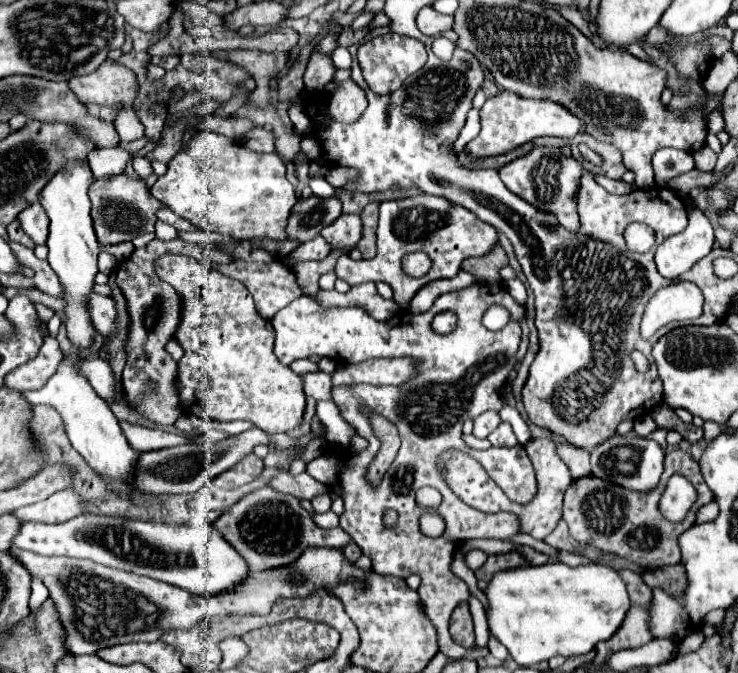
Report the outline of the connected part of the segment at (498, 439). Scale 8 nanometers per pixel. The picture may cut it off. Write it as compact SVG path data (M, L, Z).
M500 423L498 429L488 437L488 441L494 447L514 447L518 443L516 435L514 435L514 431L512 431L512 427L508 423Z

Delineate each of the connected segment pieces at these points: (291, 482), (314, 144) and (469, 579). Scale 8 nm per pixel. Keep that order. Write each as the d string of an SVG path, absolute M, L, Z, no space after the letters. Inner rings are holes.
M282 471L280 475L276 475L270 481L270 487L274 487L276 491L282 491L282 493L290 493L290 495L294 495L298 499L308 499L308 501L312 501L316 495L322 495L322 493L330 491L328 485L316 481L308 473L290 475L288 471Z
M304 133L304 137L302 137L302 141L300 141L300 151L308 157L308 161L316 161L318 157L320 157L320 145L318 145L318 141L312 137L306 137L306 133Z
M456 552L453 554L453 559L451 563L452 572L462 579L469 587L471 593L473 593L482 603L484 609L486 610L489 606L488 600L483 591L481 591L477 586L477 578L475 573L466 565L464 560L464 553Z

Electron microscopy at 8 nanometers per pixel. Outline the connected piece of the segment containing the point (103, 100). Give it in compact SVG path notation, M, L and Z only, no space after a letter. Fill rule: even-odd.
M104 61L94 73L70 79L70 89L82 103L98 105L130 105L136 97L136 75L114 61Z

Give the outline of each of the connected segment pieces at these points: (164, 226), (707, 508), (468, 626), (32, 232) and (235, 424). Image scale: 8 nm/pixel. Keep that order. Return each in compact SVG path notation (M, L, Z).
M156 221L154 233L156 233L156 237L158 237L158 239L162 239L162 241L168 241L168 239L174 239L174 237L178 237L176 229L174 229L172 225L168 225L168 223L162 223L162 221Z
M712 501L712 503L704 505L704 507L698 511L698 519L696 519L696 523L712 521L712 519L716 519L716 515L718 515L718 503L716 503L716 501Z
M458 605L458 609L454 609L452 619L450 619L450 635L454 639L454 643L462 645L462 647L474 647L474 625L472 625L472 615L468 611L468 605Z
M32 203L28 209L24 209L18 217L24 233L36 243L36 245L44 245L48 239L48 215L44 211L44 207L40 203Z
M230 421L230 423L222 423L222 431L230 433L230 435L240 435L242 431L246 431L246 429L250 429L250 427L252 427L252 423L248 423L248 421Z

